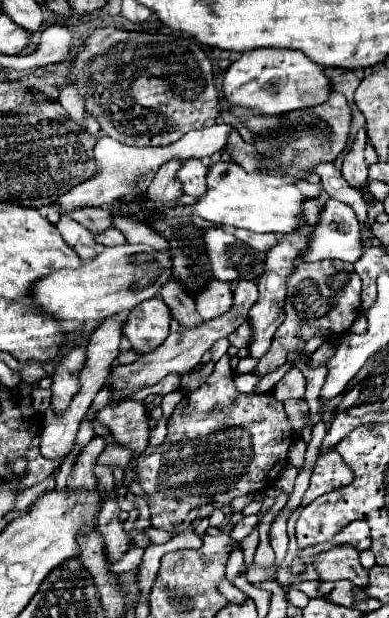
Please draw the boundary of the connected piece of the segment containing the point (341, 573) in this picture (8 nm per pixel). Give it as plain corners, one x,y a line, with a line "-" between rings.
349,544
317,554
313,558
313,566
323,582
335,582
345,578
359,588
367,584
367,570
359,564
359,552

